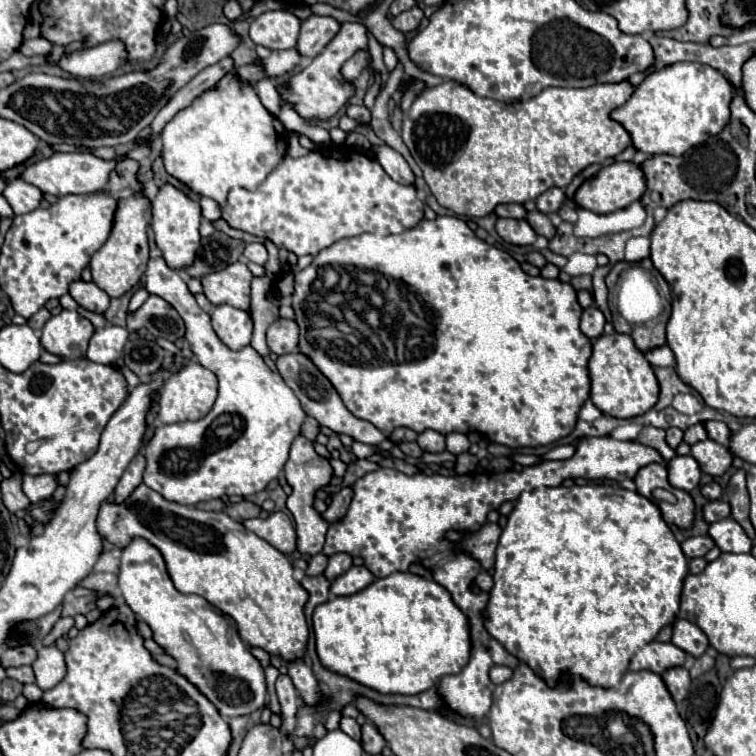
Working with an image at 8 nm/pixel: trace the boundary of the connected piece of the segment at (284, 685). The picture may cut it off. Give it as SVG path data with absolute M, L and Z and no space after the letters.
M287 675L277 677L275 689L277 689L279 703L281 703L281 713L283 713L281 733L287 735L295 727L295 713L297 713L297 707L299 707L299 695L297 695L295 685L291 685L291 677L287 677Z

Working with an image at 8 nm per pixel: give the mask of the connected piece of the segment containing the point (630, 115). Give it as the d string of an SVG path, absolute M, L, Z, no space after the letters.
M673 63L651 73L637 85L631 99L615 109L611 117L619 121L633 139L639 151L649 155L683 155L687 149L705 143L723 131L729 121L729 103L733 85L723 73L703 63Z

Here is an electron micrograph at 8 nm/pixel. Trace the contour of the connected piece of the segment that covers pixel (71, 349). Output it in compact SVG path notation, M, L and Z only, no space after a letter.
M61 311L51 317L41 333L41 345L59 357L83 357L93 335L93 325L75 311Z

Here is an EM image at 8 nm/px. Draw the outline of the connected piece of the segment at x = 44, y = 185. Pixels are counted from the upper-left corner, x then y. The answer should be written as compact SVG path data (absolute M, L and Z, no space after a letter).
M55 153L49 159L43 159L43 161L37 161L35 165L29 165L23 171L21 179L39 187L43 193L49 193L55 197L63 197L69 193L77 193L77 195L93 193L93 191L99 191L107 185L109 173L115 169L115 165L119 161L123 161L127 157L131 157L131 155L127 153L127 155L119 155L115 159L101 159L101 157L95 157L91 153Z

